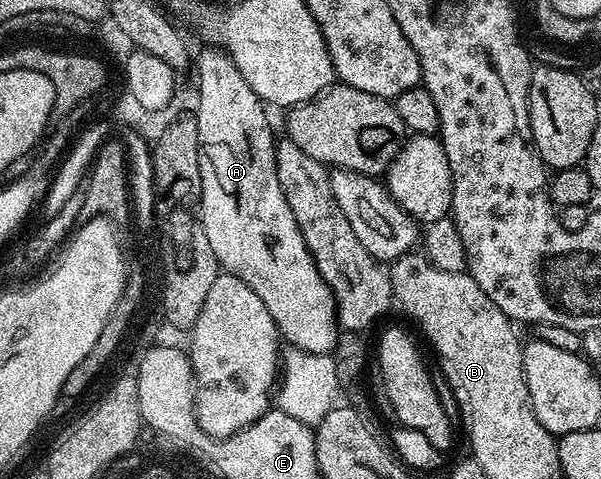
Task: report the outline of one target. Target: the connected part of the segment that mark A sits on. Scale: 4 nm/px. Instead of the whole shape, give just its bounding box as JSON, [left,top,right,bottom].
[193,46,341,356]

